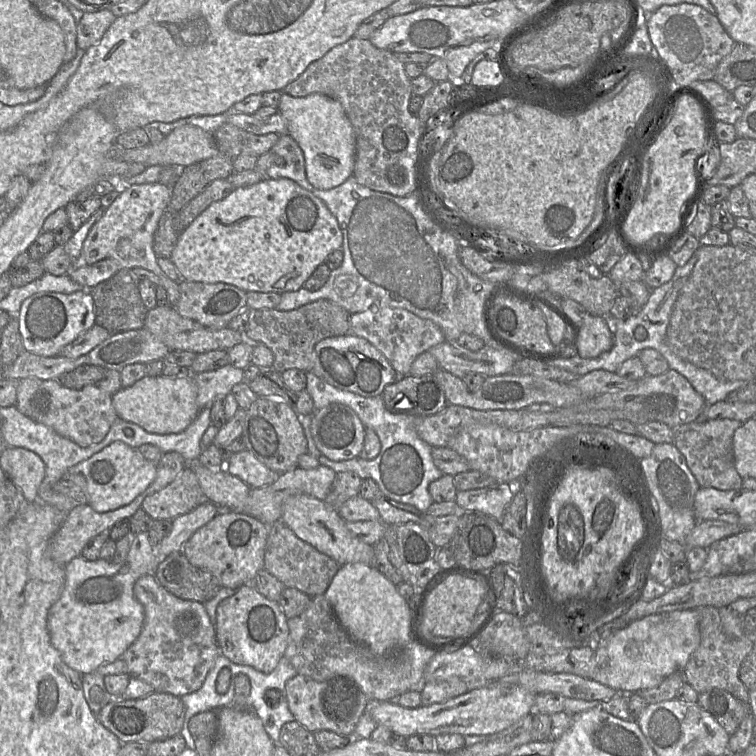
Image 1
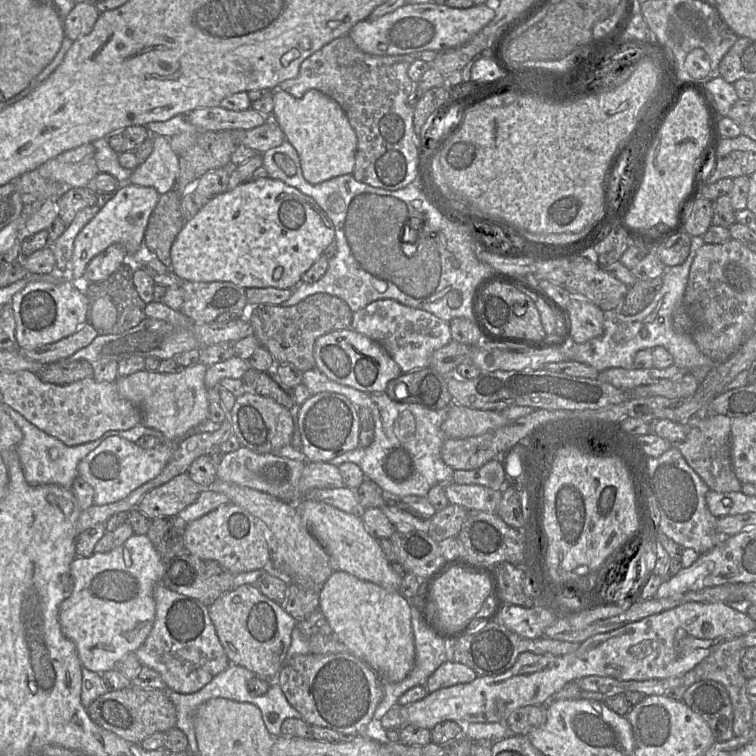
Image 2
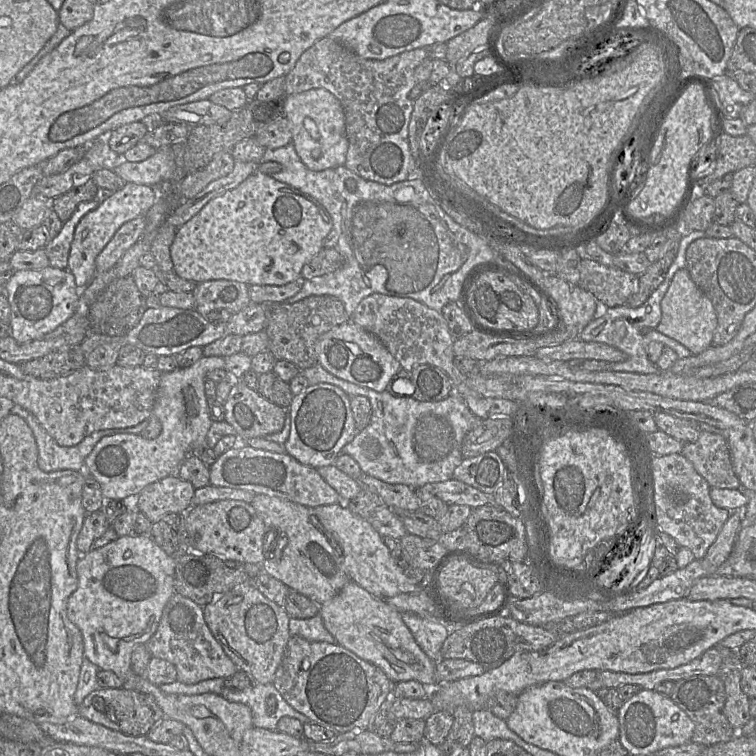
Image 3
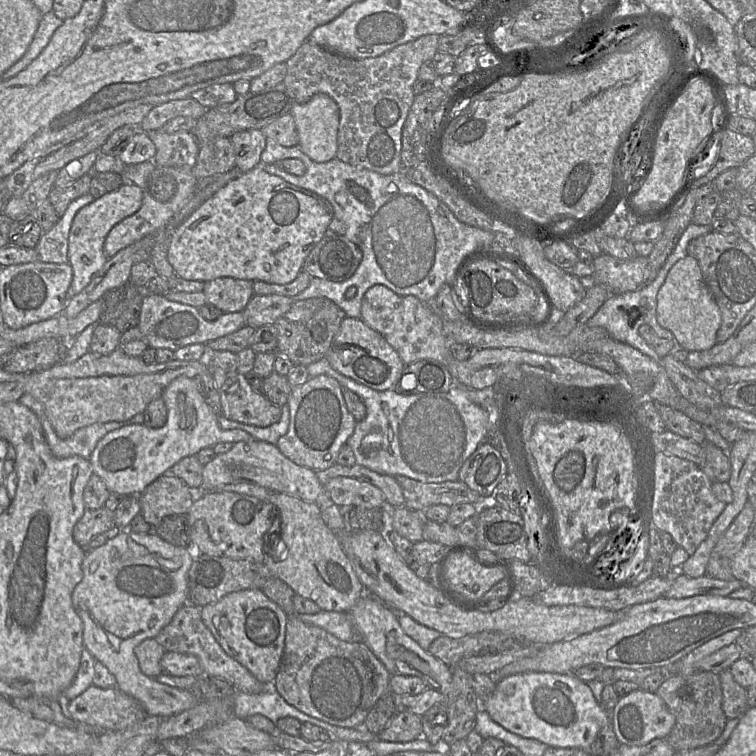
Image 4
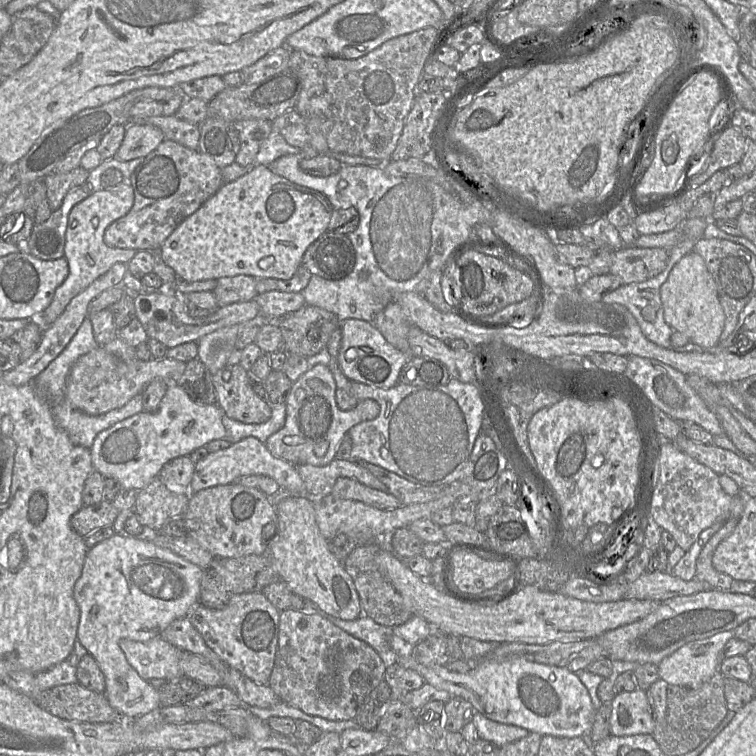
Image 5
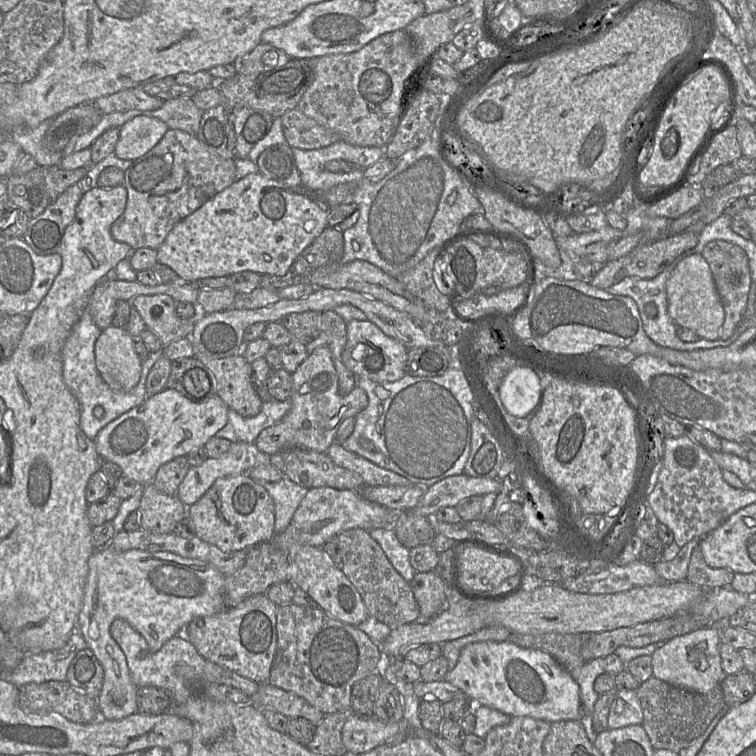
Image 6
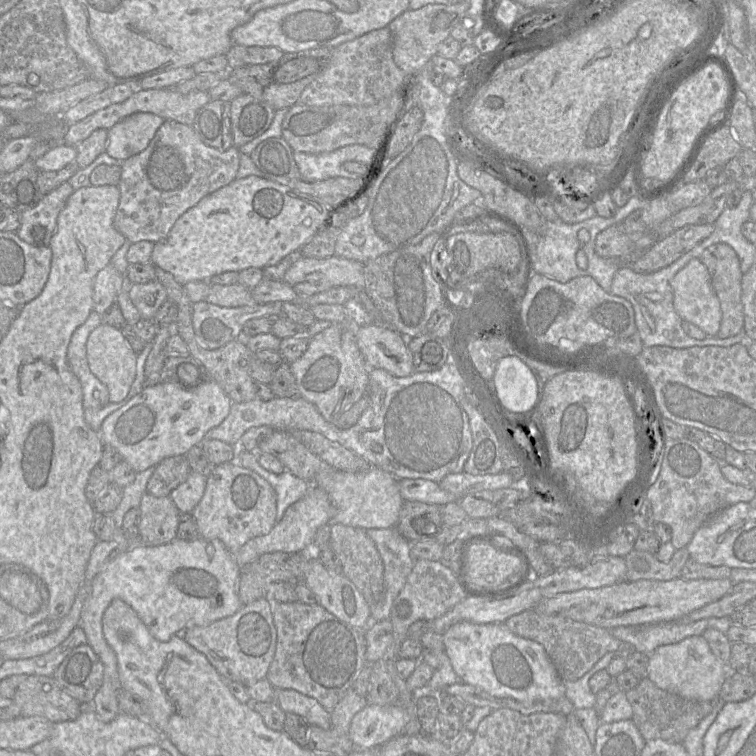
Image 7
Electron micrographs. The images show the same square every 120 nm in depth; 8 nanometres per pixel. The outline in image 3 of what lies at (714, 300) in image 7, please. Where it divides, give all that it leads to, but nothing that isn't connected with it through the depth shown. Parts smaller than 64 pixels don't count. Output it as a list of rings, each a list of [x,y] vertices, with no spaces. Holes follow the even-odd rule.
[[[687,268],[679,269],[661,301],[661,321],[657,330],[675,339],[693,355],[698,355],[713,344],[717,315],[711,300],[692,280]]]

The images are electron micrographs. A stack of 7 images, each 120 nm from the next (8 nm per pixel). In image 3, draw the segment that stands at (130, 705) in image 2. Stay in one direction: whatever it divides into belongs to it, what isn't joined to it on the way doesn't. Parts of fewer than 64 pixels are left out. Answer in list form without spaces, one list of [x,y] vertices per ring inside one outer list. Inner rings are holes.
[[[125,686],[99,688],[92,691],[78,705],[78,715],[91,722],[132,736],[147,735],[151,728],[165,718],[162,709],[151,695]]]

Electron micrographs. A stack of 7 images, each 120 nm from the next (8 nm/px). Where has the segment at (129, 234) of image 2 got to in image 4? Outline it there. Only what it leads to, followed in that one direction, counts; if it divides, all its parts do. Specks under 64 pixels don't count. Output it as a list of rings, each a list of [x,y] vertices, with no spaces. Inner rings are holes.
[[[124,183],[118,190],[105,193],[76,213],[68,238],[68,263],[73,269],[73,276],[67,290],[67,300],[80,293],[104,266],[108,258],[103,247],[108,233],[120,221],[136,213],[142,201],[142,189],[134,183]]]

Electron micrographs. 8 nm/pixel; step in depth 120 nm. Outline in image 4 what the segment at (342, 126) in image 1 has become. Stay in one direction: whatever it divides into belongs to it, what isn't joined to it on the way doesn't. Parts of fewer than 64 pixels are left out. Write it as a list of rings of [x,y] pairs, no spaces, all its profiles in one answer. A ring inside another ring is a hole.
[[[327,94],[314,95],[307,103],[294,103],[289,112],[295,121],[298,147],[316,163],[336,158],[339,108]]]

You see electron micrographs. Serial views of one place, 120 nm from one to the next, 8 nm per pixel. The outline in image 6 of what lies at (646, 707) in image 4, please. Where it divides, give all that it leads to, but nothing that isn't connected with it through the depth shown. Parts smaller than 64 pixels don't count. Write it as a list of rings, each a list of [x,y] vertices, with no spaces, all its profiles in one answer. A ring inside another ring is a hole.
[[[618,691],[610,707],[608,728],[613,730],[630,725],[641,725],[642,721],[643,712],[636,691]]]

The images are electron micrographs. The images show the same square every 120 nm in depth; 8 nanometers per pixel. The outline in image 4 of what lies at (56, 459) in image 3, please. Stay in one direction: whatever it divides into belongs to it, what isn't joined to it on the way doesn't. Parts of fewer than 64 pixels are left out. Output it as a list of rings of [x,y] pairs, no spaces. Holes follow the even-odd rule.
[[[24,393],[19,398],[18,402],[25,405],[36,414],[42,425],[50,451],[57,458],[80,456],[89,459],[97,442],[108,432],[119,429],[125,425],[142,424],[144,421],[144,414],[138,413],[126,421],[95,423],[79,428],[70,437],[61,439],[56,435],[41,402],[28,393]]]

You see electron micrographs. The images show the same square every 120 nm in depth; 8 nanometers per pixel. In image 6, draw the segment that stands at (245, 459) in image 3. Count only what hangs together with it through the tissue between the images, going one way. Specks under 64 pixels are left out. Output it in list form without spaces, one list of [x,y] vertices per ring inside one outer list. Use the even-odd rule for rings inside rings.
[[[232,443],[219,457],[208,457],[201,465],[190,467],[175,495],[188,507],[197,502],[216,479],[247,473],[254,466],[270,464],[270,457],[254,443]]]

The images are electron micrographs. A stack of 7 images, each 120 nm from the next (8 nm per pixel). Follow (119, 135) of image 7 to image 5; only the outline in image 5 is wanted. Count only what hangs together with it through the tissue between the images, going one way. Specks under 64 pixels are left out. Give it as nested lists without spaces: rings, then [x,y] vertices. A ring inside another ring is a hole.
[[[125,125],[124,139],[115,155],[121,161],[144,158],[165,140],[163,132],[153,125]]]

